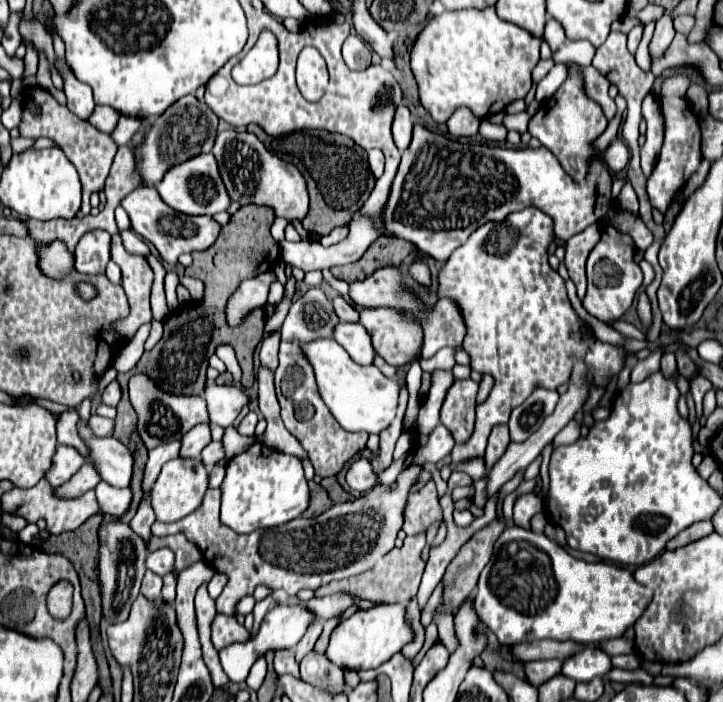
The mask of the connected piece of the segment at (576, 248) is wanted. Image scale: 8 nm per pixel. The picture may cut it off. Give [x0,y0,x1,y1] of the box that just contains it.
[564,225,600,299]

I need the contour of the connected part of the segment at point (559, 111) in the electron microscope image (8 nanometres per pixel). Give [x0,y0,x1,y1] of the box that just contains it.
[528,67,630,181]

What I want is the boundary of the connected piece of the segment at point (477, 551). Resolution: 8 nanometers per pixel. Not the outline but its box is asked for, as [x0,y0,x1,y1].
[444,521,506,609]

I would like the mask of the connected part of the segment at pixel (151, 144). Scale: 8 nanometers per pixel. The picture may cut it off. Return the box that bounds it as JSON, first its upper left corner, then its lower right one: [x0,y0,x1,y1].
[132,93,218,187]

